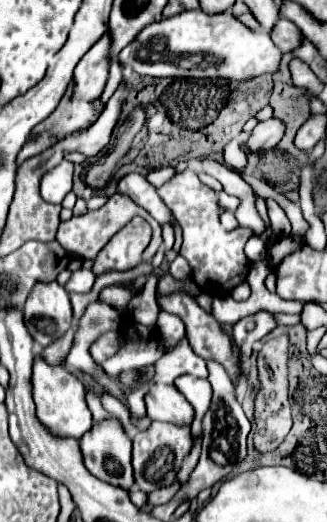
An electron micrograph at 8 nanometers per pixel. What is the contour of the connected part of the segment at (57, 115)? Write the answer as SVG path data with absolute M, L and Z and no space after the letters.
M72 85L68 89L66 97L62 99L62 103L58 105L58 109L50 115L50 119L40 123L32 131L32 137L36 133L40 133L40 131L52 131L58 137L66 137L68 133L90 125L96 119L96 115L102 111L100 101L94 101L94 103L72 103L70 95L72 95Z

